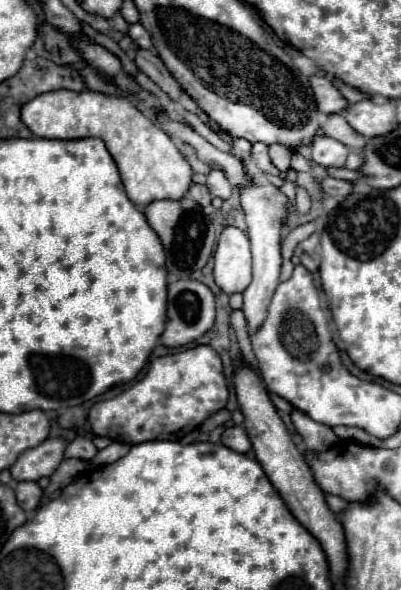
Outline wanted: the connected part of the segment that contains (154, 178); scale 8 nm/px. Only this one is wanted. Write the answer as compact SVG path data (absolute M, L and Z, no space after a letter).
M54 90L50 94L40 94L22 106L22 122L38 138L102 138L120 170L122 184L134 206L146 208L156 200L182 200L192 184L192 168L172 138L150 122L146 114L138 114L126 98L104 96L92 90Z

